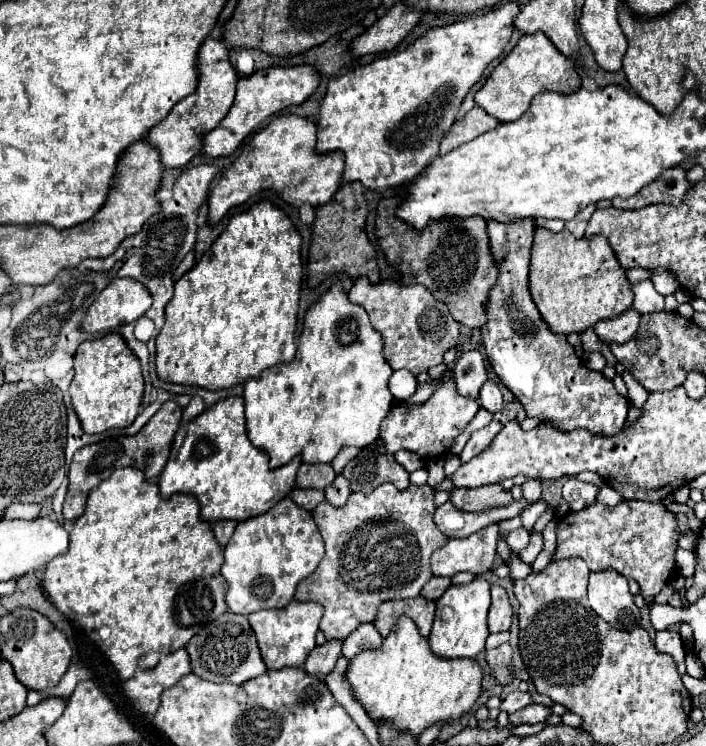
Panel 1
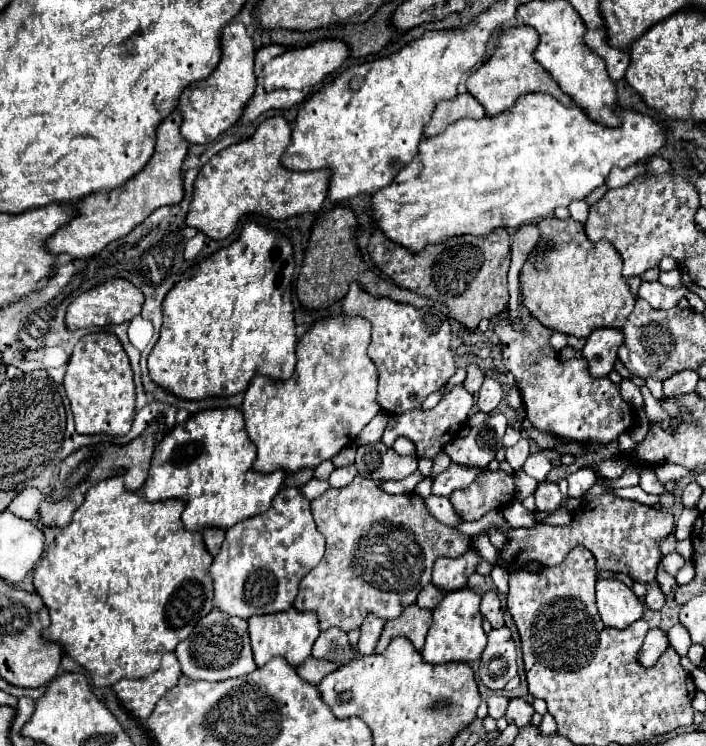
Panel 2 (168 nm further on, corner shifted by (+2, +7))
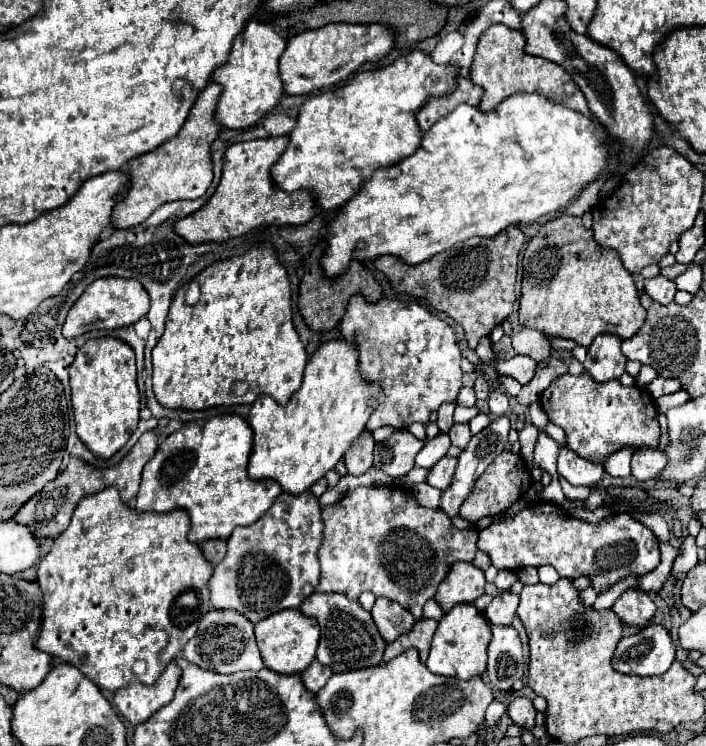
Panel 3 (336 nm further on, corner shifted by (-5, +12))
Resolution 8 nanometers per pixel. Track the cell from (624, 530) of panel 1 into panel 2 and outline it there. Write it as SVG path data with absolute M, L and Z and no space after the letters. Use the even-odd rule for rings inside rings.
M601 495L585 503L573 513L573 521L569 525L549 525L549 523L535 523L533 527L511 527L507 531L507 539L499 551L497 565L511 571L523 569L529 561L537 561L543 567L553 567L565 561L567 553L583 545L587 547L595 561L597 571L611 571L611 573L627 573L633 581L649 583L655 579L657 563L661 559L659 543L673 533L675 521L669 511L655 509L637 501L621 499L617 495Z

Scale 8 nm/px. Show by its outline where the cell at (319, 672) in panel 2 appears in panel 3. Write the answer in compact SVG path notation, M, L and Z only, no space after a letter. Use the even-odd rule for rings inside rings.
M314 660L310 664L310 668L306 668L306 672L302 672L302 680L304 680L306 688L314 694L322 690L322 686L328 682L330 676L332 676L330 668L326 668L324 664L318 664L318 660Z

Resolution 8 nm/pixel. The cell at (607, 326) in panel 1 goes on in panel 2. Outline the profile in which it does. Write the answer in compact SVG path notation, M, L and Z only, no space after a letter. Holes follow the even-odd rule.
M595 329L583 347L583 357L589 363L591 377L607 377L617 361L617 349L623 345L619 329Z

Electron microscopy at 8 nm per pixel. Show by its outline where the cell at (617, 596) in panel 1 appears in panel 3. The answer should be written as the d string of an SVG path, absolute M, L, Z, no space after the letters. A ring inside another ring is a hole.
M626 590L614 602L612 610L628 626L646 626L652 620L652 616L656 612L656 606L654 606L654 602L650 600L650 596L646 592Z

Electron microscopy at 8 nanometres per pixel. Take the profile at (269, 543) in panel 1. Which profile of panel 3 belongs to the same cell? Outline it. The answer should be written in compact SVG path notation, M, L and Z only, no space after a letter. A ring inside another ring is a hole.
M310 490L298 496L282 492L260 520L250 526L238 526L228 538L226 558L214 568L208 582L212 608L234 608L252 624L286 608L300 608L320 580L318 548L322 536L318 498Z

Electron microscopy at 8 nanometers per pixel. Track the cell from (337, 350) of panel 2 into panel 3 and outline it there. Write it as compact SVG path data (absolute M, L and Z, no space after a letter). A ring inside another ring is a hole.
M346 338L324 342L310 356L304 382L286 406L264 394L252 404L248 422L254 430L254 448L248 476L252 480L272 478L284 492L302 494L336 466L350 444L364 432L374 404L380 402L380 384L366 380L358 368L358 344Z

